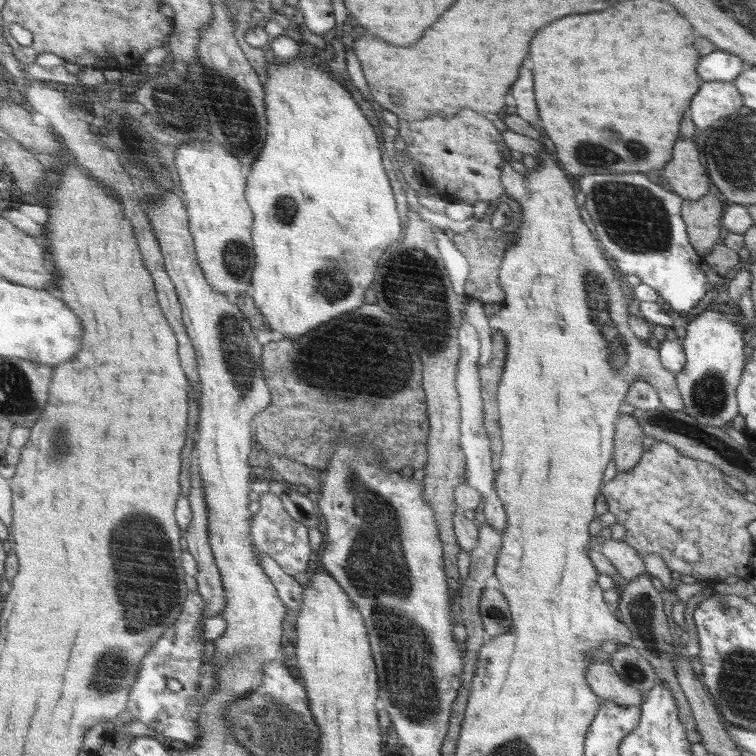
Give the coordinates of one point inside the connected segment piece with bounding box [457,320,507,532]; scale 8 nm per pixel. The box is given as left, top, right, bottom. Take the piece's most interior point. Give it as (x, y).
(480, 473)

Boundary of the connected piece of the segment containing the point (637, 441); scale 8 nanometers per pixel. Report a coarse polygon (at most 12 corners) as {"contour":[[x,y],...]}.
{"contour":[[625,411],[613,457],[617,473],[638,464],[645,434]]}

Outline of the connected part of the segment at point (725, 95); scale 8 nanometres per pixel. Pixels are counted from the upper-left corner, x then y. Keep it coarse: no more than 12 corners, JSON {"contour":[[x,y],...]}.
{"contour":[[733,81],[702,85],[690,104],[698,130],[740,110]]}

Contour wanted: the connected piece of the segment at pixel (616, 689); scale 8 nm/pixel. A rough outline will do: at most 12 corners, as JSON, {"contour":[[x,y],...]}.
{"contour":[[592,661],[585,680],[601,699],[638,706],[636,688],[618,676],[609,661]]}

